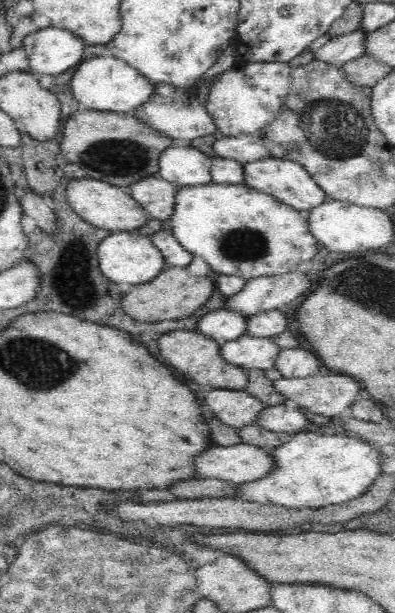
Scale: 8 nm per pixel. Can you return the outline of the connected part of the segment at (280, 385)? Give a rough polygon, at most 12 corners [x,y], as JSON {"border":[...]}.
{"border":[[318,373],[273,383],[289,404],[329,418],[354,404],[360,382]]}

